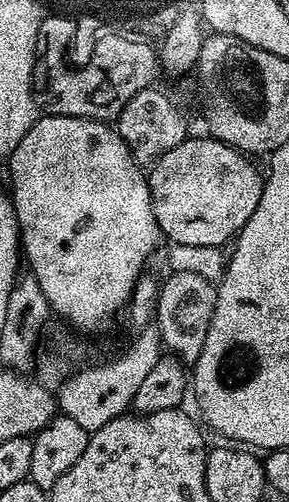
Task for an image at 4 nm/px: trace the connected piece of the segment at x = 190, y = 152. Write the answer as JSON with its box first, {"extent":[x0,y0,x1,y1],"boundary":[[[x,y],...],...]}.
{"extent":[148,136,263,246],"boundary":[[[187,136],[148,170],[150,199],[159,231],[178,246],[222,246],[237,239],[260,204],[263,175],[236,147],[213,136]]]}

